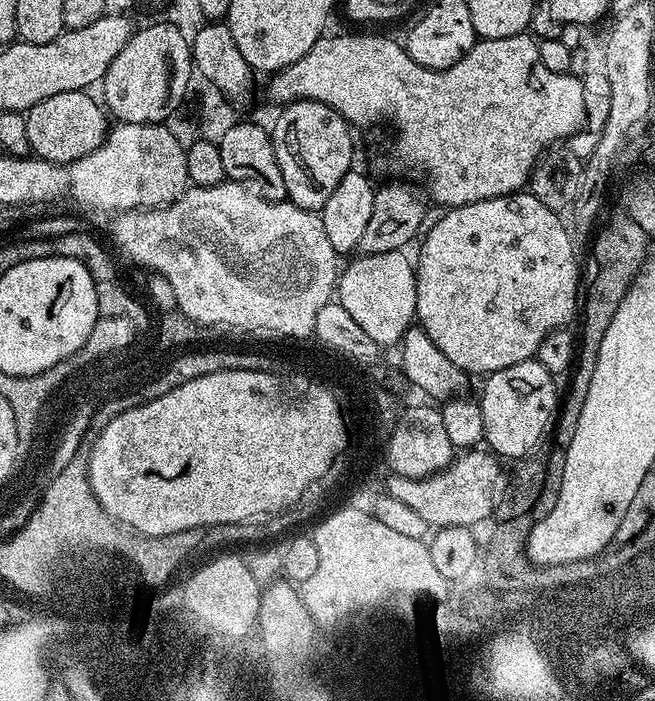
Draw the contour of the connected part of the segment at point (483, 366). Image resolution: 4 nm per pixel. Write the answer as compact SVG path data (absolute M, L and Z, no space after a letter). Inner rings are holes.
M521 190L518 192L513 192L511 196L499 196L493 200L483 200L482 202L474 202L473 204L467 204L461 208L449 208L443 213L445 216L433 226L432 229L429 227L427 231L423 233L422 239L419 241L420 244L420 257L415 257L414 267L416 270L416 320L418 321L419 327L424 329L429 338L434 342L434 346L438 346L438 350L442 350L442 354L446 354L446 358L450 358L450 362L454 362L454 366L458 366L462 371L475 374L475 372L484 372L483 374L491 374L502 370L506 366L514 366L518 362L526 362L527 360L533 359L536 352L542 346L542 342L550 332L555 332L557 330L563 329L568 326L568 323L572 320L572 315L577 315L578 312L578 293L582 288L582 280L580 284L580 272L576 269L576 252L572 249L572 240L568 237L568 232L564 229L564 224L559 215L550 211L546 206L542 204L531 192L528 190Z

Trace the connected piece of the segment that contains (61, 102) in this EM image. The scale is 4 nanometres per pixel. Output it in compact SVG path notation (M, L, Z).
M87 91L54 94L54 98L46 98L28 109L24 118L26 138L29 149L35 155L52 164L69 164L90 154L104 141L110 131L109 117L97 97L95 100L88 95L92 94Z

